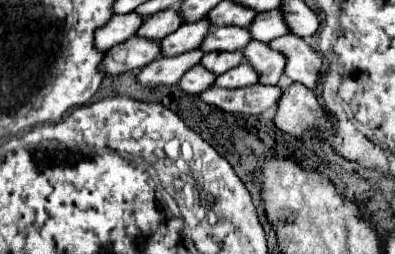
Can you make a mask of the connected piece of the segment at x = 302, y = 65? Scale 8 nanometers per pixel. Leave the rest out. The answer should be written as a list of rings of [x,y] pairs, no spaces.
[[[284,34],[268,44],[272,50],[278,50],[286,58],[284,74],[292,82],[300,82],[308,88],[316,86],[318,72],[322,66],[322,58],[298,36]]]

